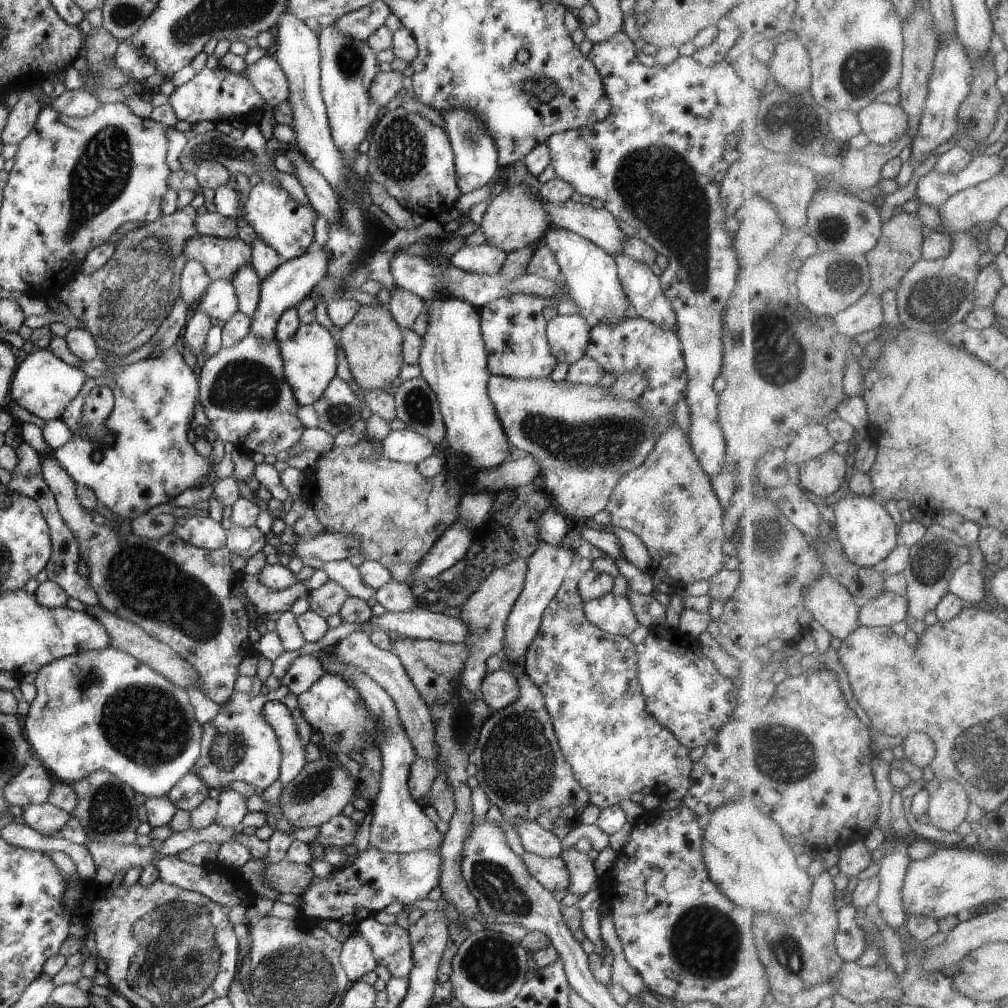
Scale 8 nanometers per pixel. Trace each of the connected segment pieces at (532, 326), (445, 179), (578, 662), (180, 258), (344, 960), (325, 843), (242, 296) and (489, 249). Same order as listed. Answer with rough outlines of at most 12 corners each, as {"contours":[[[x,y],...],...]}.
{"contours":[[[512,294],[480,309],[491,374],[556,377],[544,299]],[[388,111],[371,130],[368,175],[435,220],[462,192],[446,132]],[[562,582],[522,664],[600,810],[682,800],[689,750],[646,711],[627,637]],[[196,208],[144,222],[55,296],[100,353],[151,340],[180,297]],[[354,933],[342,944],[350,982],[376,969],[372,946]],[[342,814],[318,826],[311,846],[354,844],[361,824]],[[251,264],[230,280],[238,311],[252,318],[260,302],[261,280]],[[464,245],[449,256],[466,272],[499,274],[507,253]]]}

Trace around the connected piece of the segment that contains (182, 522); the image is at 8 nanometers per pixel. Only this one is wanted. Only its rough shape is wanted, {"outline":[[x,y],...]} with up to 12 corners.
{"outline":[[209,516],[178,517],[172,534],[214,551],[228,530]]}

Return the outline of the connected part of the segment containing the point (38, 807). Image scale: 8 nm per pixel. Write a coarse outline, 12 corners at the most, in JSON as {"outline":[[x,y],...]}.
{"outline":[[50,803],[26,804],[22,817],[42,836],[66,826],[71,815]]}

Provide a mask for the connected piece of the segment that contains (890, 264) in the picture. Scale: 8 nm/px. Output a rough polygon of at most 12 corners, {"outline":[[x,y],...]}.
{"outline":[[897,211],[867,255],[870,292],[897,290],[924,262],[924,220]]}

